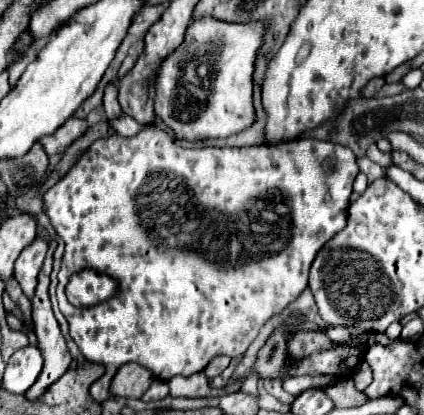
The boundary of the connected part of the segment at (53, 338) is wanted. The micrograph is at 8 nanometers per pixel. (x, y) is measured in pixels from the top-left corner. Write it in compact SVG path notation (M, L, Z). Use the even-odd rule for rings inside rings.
M52 241L52 243L48 245L48 253L46 253L46 259L44 259L42 271L40 271L40 275L38 275L38 287L36 287L36 293L34 293L34 297L30 299L30 301L32 301L34 331L36 331L36 337L38 337L38 341L40 341L42 355L44 355L44 371L40 373L40 379L36 379L36 383L28 389L28 393L26 393L28 399L38 399L50 383L54 383L58 377L62 377L62 375L68 371L68 367L70 367L70 363L72 363L72 357L70 357L70 353L68 353L68 349L66 349L66 341L64 341L64 337L62 337L62 333L60 333L60 325L58 325L58 321L56 321L56 317L54 317L54 311L52 311L52 305L50 305L50 297L48 297L48 285L50 285L50 273L52 273L52 255L54 255L54 249L56 249L56 243Z

